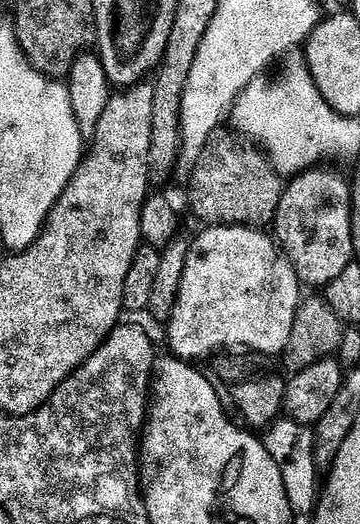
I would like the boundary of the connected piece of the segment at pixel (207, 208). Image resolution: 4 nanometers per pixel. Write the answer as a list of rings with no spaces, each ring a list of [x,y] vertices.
[[[211,146],[203,152],[190,169],[191,181],[187,184],[191,212],[203,226],[242,226],[263,230],[274,221],[285,184],[260,160],[246,156],[239,148],[223,148],[218,152],[215,146]]]

